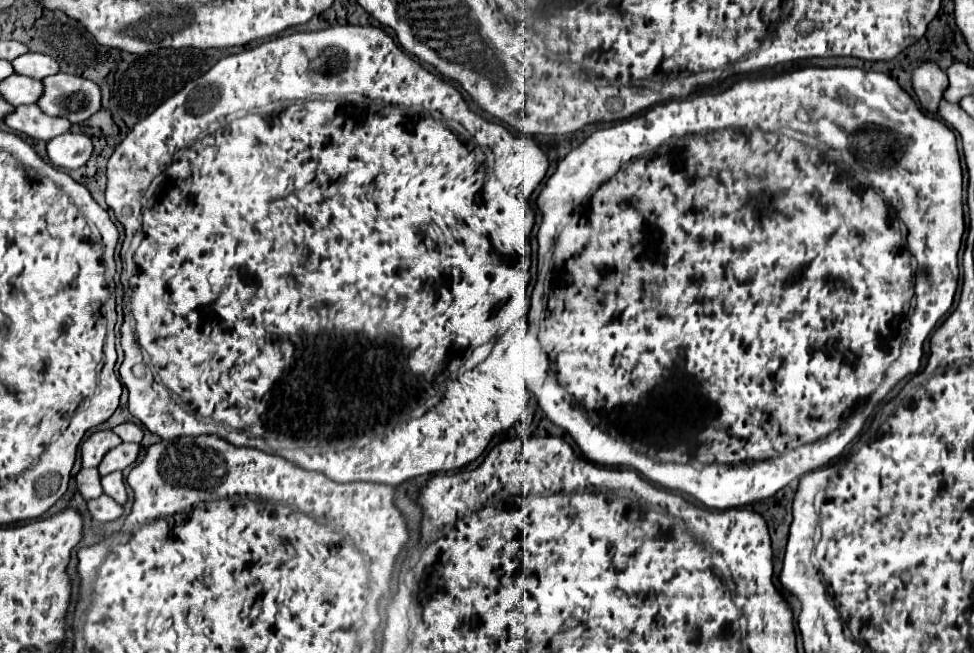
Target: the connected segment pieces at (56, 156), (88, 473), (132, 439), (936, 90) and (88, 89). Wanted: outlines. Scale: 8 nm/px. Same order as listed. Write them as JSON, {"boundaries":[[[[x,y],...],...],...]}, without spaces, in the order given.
{"boundaries":[[[[63,133],[51,141],[47,141],[47,155],[53,165],[63,169],[79,169],[87,163],[93,151],[91,139],[83,133]]],[[[81,469],[77,473],[77,477],[75,477],[75,485],[77,485],[77,491],[81,493],[81,497],[85,501],[95,499],[95,497],[99,497],[103,493],[97,469]]],[[[121,423],[113,429],[113,433],[117,433],[127,443],[141,443],[143,439],[143,429],[135,423]]],[[[925,61],[913,69],[913,91],[923,109],[935,113],[939,99],[943,97],[943,87],[947,87],[947,75],[933,61]]],[[[55,73],[41,79],[43,95],[37,105],[47,115],[67,117],[71,123],[81,123],[89,119],[101,107],[99,87],[89,79]]]]}

